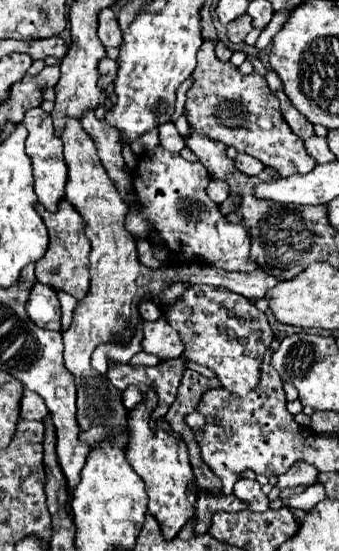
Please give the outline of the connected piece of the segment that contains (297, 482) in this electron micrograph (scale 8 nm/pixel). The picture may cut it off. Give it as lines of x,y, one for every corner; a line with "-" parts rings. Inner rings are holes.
296,461
296,465
292,465
286,473
278,475
278,483
276,487
280,491
284,489
296,489
296,487
308,487
312,483
316,483
316,475
318,469
306,461

